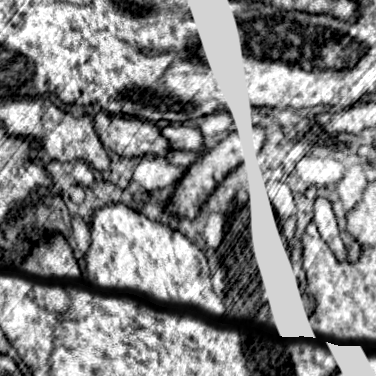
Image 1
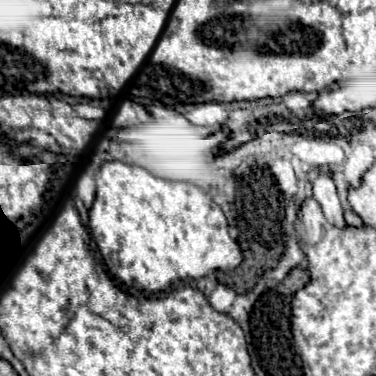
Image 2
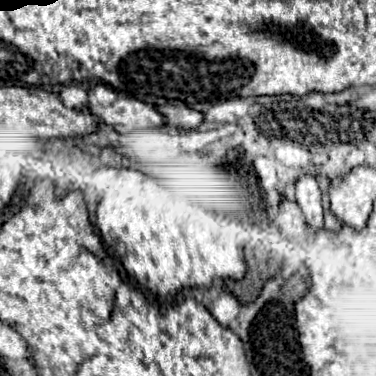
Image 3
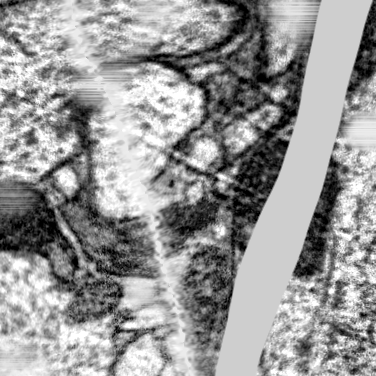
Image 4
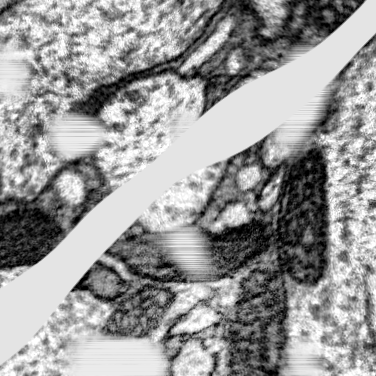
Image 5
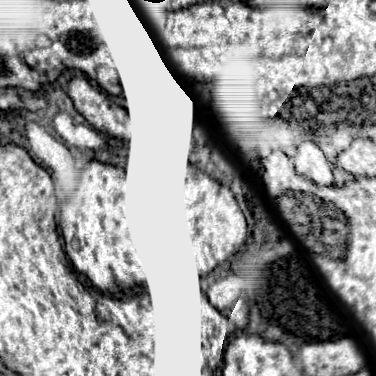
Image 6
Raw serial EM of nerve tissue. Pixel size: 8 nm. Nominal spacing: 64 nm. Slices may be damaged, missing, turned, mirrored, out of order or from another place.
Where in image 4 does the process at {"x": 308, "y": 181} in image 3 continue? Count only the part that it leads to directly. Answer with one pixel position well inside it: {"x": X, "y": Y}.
{"x": 154, "y": 315}

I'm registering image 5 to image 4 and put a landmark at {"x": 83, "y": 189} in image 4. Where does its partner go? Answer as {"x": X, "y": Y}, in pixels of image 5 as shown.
{"x": 86, "y": 196}

